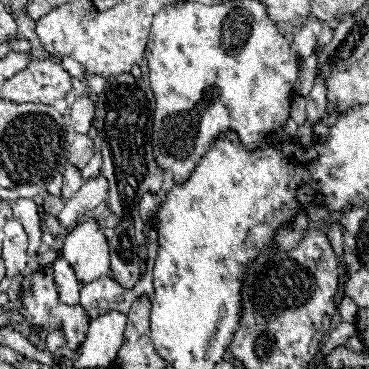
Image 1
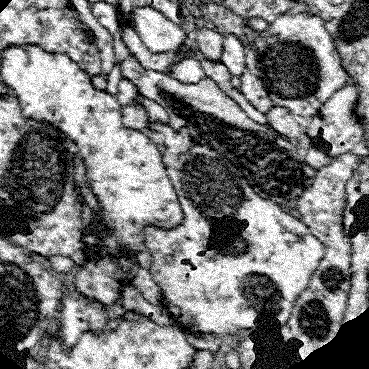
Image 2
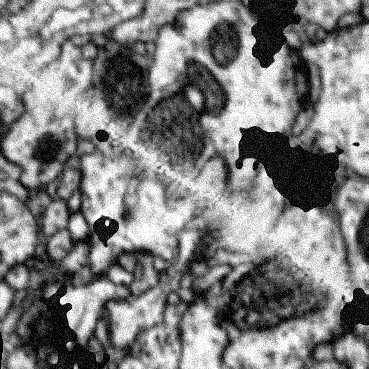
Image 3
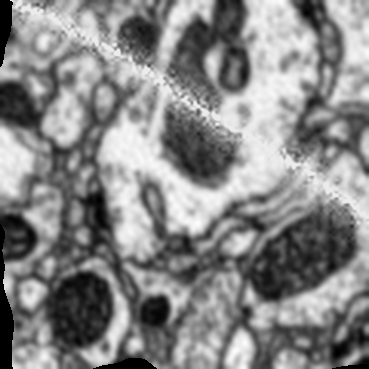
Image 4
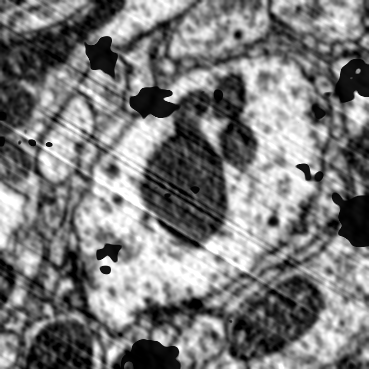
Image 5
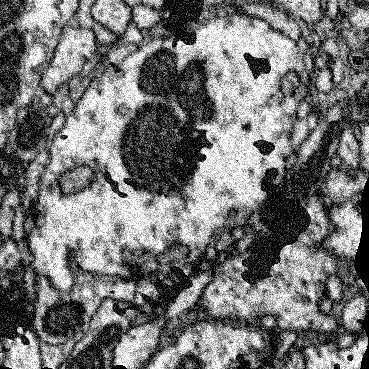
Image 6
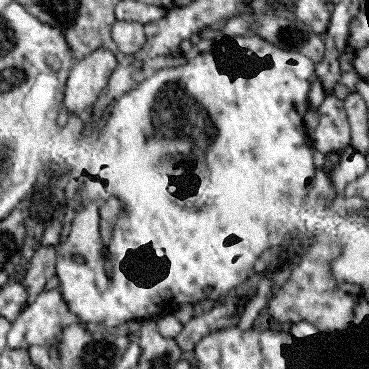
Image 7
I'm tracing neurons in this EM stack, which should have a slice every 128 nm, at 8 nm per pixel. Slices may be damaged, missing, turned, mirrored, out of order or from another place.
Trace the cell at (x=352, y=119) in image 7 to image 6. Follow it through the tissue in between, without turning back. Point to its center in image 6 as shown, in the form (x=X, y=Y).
(x=350, y=149)

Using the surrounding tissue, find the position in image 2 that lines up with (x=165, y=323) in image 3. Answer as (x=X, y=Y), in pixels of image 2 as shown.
(x=78, y=64)

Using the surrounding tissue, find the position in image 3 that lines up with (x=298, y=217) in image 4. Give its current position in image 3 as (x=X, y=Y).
(x=270, y=255)

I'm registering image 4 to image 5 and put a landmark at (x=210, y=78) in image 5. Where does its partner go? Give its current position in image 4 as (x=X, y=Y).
(x=206, y=13)

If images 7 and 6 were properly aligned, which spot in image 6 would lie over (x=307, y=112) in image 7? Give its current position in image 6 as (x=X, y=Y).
(x=294, y=101)

